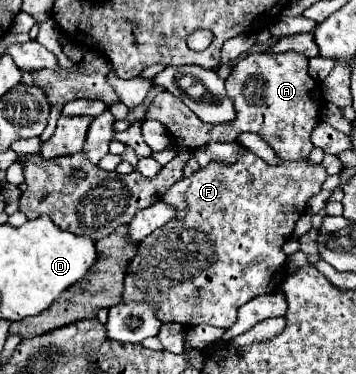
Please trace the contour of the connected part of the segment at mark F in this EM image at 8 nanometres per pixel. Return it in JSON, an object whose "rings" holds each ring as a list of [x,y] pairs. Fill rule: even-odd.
{"rings":[[[240,145],[236,163],[226,165],[222,161],[212,161],[206,167],[200,167],[194,175],[180,179],[162,197],[178,209],[178,217],[140,243],[124,279],[122,301],[150,301],[158,307],[158,319],[166,323],[180,323],[184,327],[206,323],[230,329],[240,305],[270,293],[286,279],[288,271],[282,245],[292,237],[296,221],[306,213],[308,199],[322,191],[326,177],[324,165],[312,165],[308,159],[280,159],[278,165],[268,165]]]}

